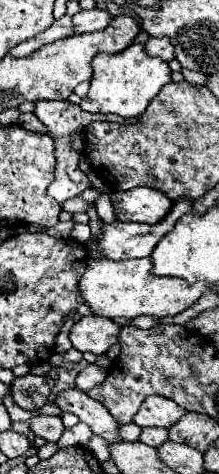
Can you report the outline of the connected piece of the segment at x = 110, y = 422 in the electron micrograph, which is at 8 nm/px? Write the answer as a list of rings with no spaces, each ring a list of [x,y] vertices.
[[[69,388],[63,390],[55,396],[55,404],[63,410],[63,412],[71,412],[75,416],[79,416],[79,420],[83,424],[87,424],[93,434],[105,438],[107,442],[119,442],[119,424],[117,420],[109,414],[109,410],[93,400],[87,392],[79,390],[79,388]]]

